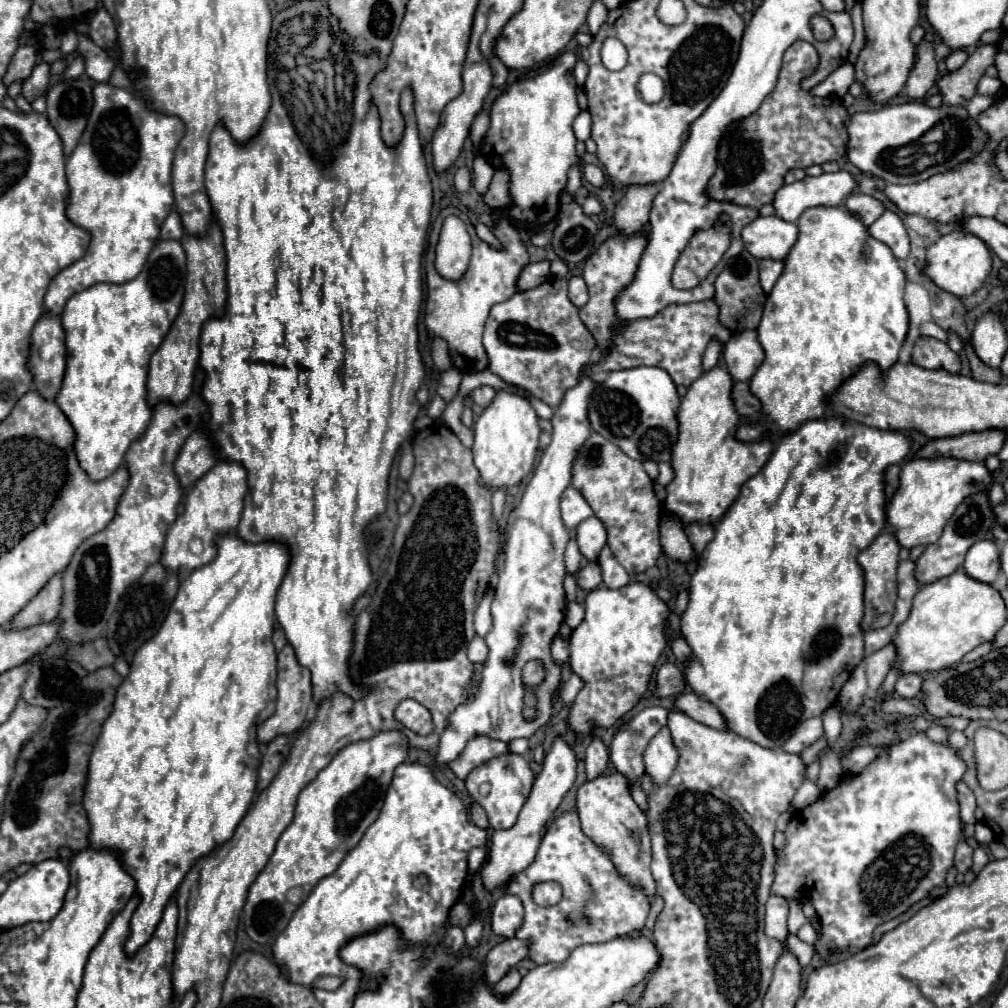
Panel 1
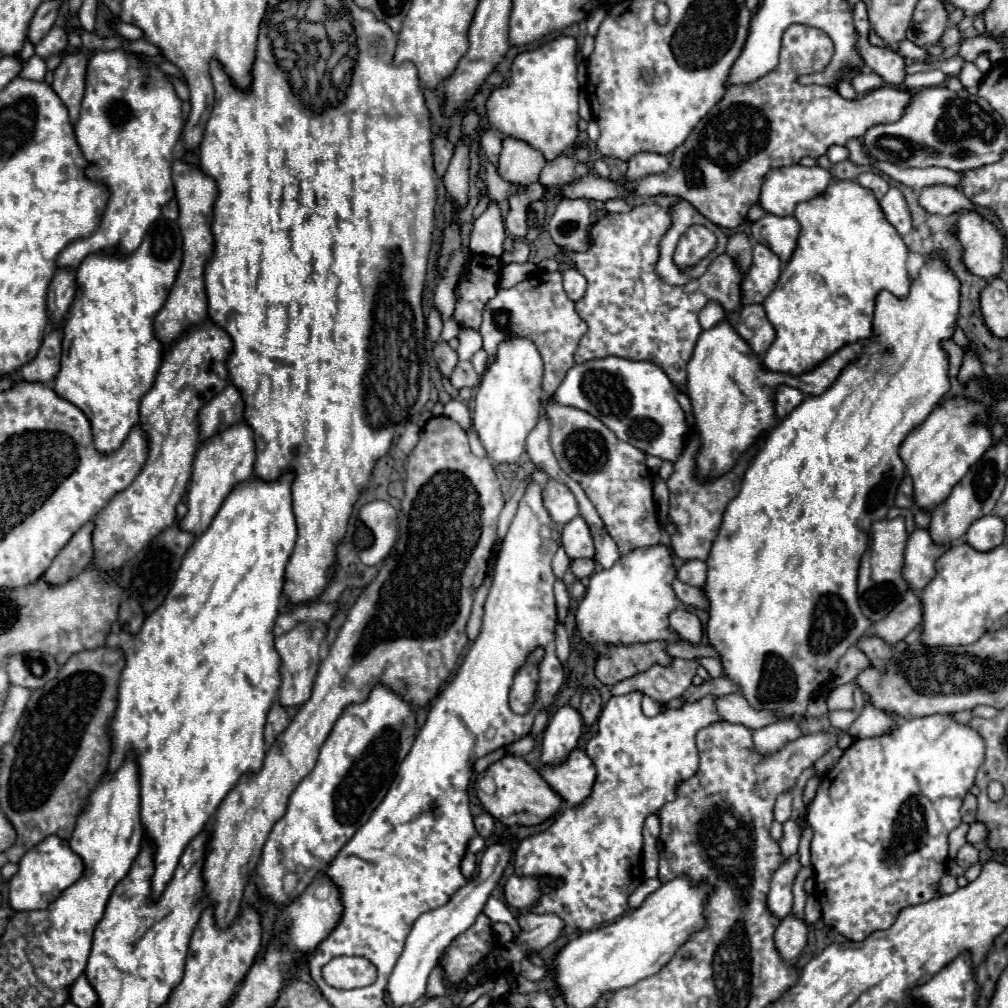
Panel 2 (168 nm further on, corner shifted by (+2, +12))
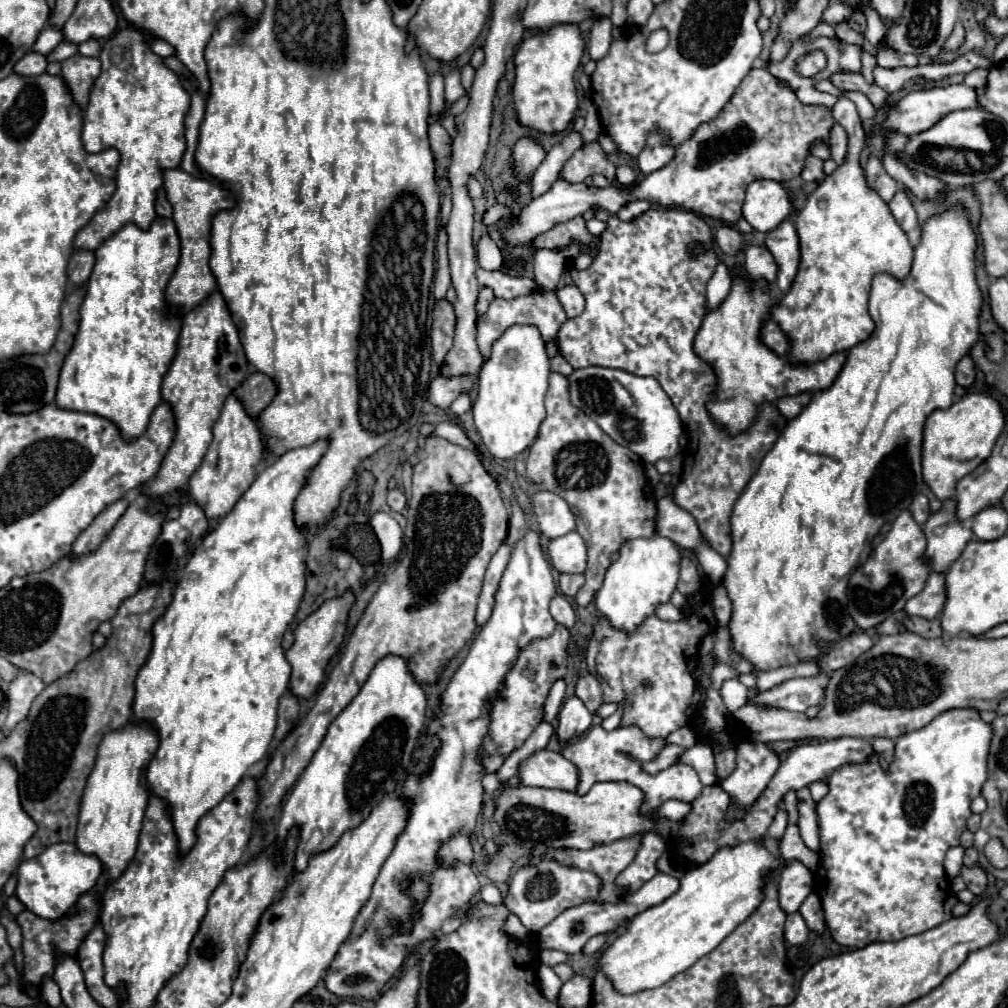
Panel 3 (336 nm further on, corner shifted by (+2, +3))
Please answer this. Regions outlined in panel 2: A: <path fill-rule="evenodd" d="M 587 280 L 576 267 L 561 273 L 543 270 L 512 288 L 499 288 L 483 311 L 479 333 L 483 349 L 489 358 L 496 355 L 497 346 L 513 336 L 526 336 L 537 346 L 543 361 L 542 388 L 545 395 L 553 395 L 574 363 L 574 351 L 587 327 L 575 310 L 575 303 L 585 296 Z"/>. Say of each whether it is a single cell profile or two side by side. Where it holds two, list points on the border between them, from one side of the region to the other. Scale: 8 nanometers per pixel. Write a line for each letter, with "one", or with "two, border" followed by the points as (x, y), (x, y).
A: two, border (563, 273), (563, 290), (574, 303)

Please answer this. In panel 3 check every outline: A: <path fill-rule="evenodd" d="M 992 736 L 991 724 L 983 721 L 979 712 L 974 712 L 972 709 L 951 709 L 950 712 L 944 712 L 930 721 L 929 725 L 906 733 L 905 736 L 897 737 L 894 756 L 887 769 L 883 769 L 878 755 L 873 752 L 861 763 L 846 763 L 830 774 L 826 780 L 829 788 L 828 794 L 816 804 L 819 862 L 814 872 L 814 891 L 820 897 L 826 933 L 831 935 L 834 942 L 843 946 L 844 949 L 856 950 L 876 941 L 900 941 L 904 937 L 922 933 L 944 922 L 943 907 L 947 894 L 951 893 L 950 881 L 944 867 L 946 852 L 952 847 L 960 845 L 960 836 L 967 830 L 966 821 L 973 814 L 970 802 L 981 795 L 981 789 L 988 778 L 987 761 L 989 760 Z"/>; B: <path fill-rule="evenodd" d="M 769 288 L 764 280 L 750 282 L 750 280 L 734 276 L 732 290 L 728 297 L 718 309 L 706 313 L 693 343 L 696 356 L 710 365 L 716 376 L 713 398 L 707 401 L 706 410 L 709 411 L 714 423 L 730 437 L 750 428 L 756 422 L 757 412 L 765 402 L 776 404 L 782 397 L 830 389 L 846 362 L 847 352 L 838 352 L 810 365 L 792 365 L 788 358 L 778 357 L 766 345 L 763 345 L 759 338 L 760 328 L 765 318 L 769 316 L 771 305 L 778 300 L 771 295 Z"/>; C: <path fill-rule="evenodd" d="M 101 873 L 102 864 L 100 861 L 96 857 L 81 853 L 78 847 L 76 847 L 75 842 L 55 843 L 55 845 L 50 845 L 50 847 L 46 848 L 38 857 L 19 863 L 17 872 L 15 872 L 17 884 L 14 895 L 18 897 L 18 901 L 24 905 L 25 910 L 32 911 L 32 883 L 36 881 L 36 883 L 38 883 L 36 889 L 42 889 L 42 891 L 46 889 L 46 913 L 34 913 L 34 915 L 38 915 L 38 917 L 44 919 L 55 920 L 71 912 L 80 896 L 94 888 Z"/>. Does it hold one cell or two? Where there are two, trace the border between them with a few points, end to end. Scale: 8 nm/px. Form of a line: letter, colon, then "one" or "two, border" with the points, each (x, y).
A: one
B: one
C: one

